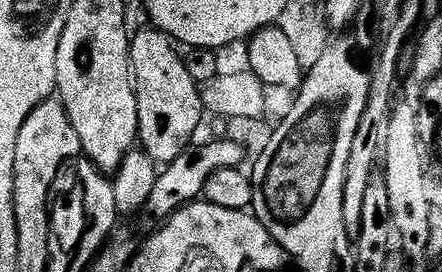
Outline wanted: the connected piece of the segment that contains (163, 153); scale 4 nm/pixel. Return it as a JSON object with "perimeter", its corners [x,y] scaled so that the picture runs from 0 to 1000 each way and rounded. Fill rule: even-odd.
{"perimeter":[[[357,110],[339,114],[324,136],[296,132],[314,522],[344,588],[385,596],[434,533],[455,441],[464,434],[464,408],[450,309],[425,265],[416,210],[396,184],[387,136]]]}

